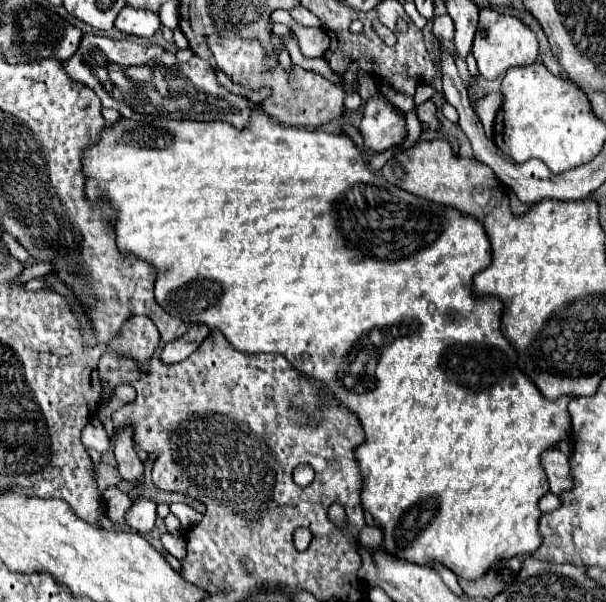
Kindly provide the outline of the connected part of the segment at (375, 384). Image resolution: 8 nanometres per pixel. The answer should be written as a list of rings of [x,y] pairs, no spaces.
[[[256,106],[252,110],[250,116],[250,126],[246,130],[234,130],[234,126],[226,124],[226,122],[194,122],[194,120],[154,120],[154,122],[136,122],[136,120],[124,120],[120,118],[116,124],[112,126],[104,126],[104,130],[98,136],[98,142],[84,148],[82,152],[82,172],[86,176],[86,184],[84,184],[84,194],[86,200],[90,204],[106,204],[110,206],[116,216],[114,216],[114,232],[116,232],[116,244],[118,250],[122,254],[130,254],[138,260],[148,262],[154,270],[156,270],[156,282],[154,282],[154,296],[158,306],[162,306],[166,312],[170,312],[176,318],[184,318],[188,322],[194,324],[206,324],[210,330],[220,330],[224,334],[224,338],[238,350],[244,354],[260,354],[260,352],[268,352],[268,354],[280,354],[284,356],[304,378],[308,378],[310,382],[318,382],[322,386],[324,392],[332,392],[332,398],[340,404],[346,406],[350,412],[356,414],[356,418],[360,420],[362,428],[364,428],[364,442],[360,446],[356,446],[354,456],[362,474],[362,506],[372,514],[374,522],[382,528],[384,532],[384,542],[382,548],[400,558],[400,560],[408,560],[412,564],[424,564],[424,566],[434,566],[434,562],[440,562],[446,568],[452,568],[452,572],[462,578],[462,580],[480,580],[486,576],[490,564],[496,564],[500,560],[510,560],[514,556],[524,556],[524,554],[534,554],[540,546],[540,534],[538,534],[538,518],[540,518],[540,510],[536,506],[536,502],[540,500],[540,496],[544,496],[548,492],[548,480],[546,474],[540,466],[540,454],[552,446],[556,446],[560,440],[566,440],[570,436],[570,414],[568,414],[568,396],[562,396],[554,402],[548,402],[538,390],[536,386],[520,372],[518,364],[516,364],[516,352],[514,348],[506,342],[506,338],[500,332],[500,314],[502,314],[502,306],[496,298],[480,298],[476,300],[472,296],[472,278],[476,272],[484,270],[490,264],[490,242],[486,238],[486,232],[482,228],[482,224],[478,224],[478,220],[470,218],[470,216],[462,216],[458,214],[458,210],[454,208],[442,208],[442,206],[434,206],[434,202],[426,202],[422,198],[414,198],[412,194],[406,194],[404,190],[398,190],[396,186],[390,186],[380,174],[374,174],[368,170],[368,166],[362,162],[362,152],[352,144],[352,140],[348,136],[336,136],[336,134],[326,134],[322,130],[298,130],[298,128],[286,128],[280,126],[278,122],[270,120],[268,116],[264,116],[260,112],[260,108]]]

